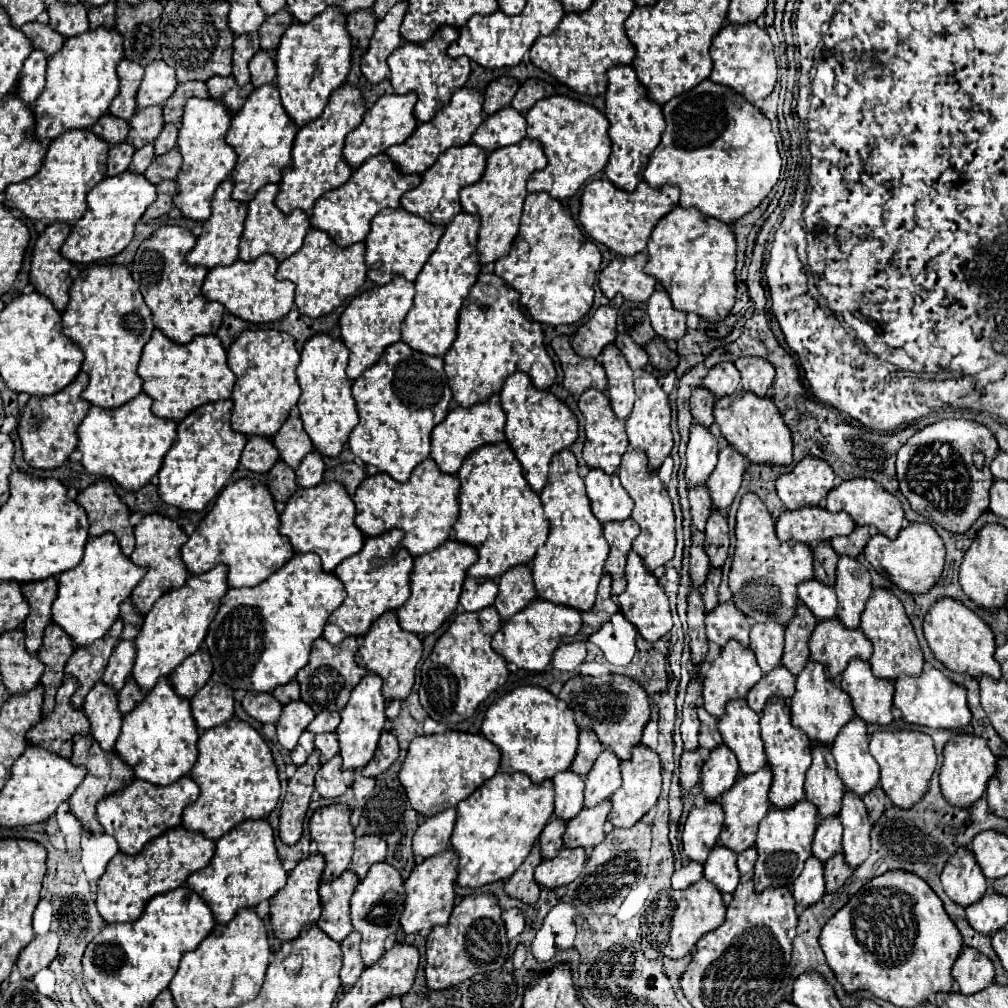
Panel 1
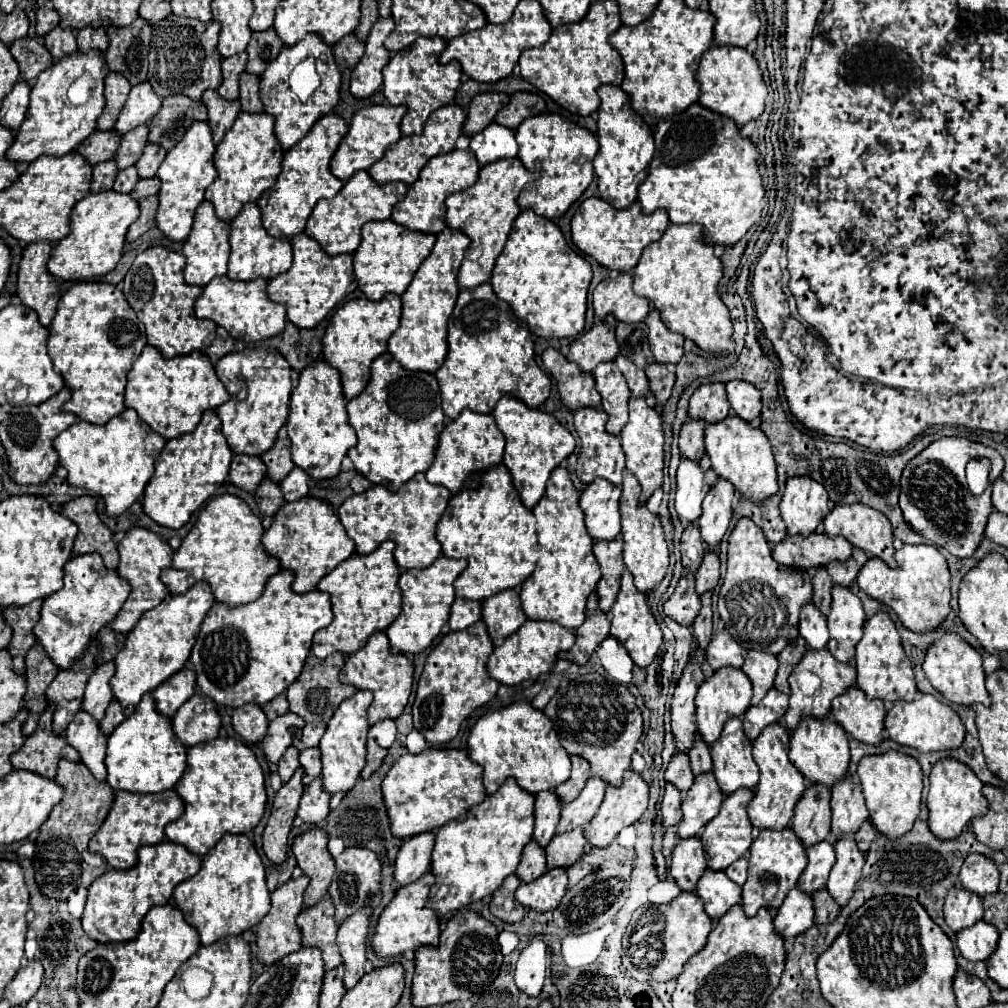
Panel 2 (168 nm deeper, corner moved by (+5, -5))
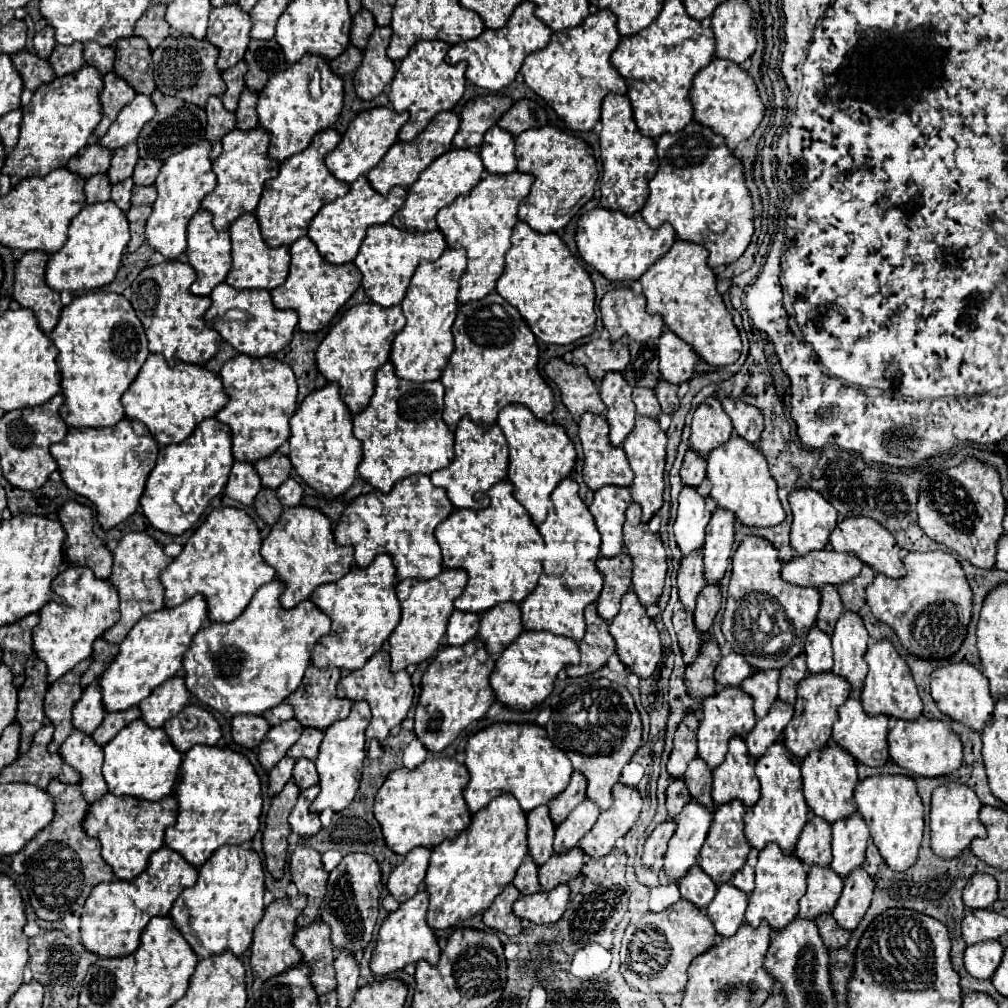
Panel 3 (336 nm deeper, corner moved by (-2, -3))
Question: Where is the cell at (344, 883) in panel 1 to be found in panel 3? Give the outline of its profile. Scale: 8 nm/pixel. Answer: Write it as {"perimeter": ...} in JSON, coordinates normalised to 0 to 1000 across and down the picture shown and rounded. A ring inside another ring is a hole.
{"perimeter":[[[313,914],[307,920],[295,922],[291,930],[291,938],[299,945],[301,955],[307,957],[311,963],[309,977],[314,983],[314,987],[322,987],[332,981],[332,963],[330,963],[332,945],[326,928],[328,928],[326,918]]]}

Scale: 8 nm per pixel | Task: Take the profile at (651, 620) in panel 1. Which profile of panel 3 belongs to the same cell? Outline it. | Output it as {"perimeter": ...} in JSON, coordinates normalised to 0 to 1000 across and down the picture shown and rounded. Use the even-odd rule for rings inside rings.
{"perimeter":[[[624,586],[618,594],[616,594],[616,604],[614,610],[610,610],[604,618],[604,628],[610,634],[610,646],[616,654],[616,658],[630,668],[634,674],[642,674],[648,670],[648,666],[652,664],[652,658],[656,654],[656,634],[654,634],[654,626],[650,622],[650,618],[642,612],[640,602],[636,602],[632,590],[628,586]]]}

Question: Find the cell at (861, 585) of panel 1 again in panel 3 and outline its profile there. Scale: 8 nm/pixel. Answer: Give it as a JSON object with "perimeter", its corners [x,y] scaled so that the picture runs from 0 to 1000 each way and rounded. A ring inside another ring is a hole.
{"perimeter":[[[838,606],[834,614],[828,620],[826,628],[826,668],[836,672],[844,684],[854,684],[860,670],[860,658],[856,654],[862,630],[856,620],[856,614],[852,610],[846,610],[844,606]]]}

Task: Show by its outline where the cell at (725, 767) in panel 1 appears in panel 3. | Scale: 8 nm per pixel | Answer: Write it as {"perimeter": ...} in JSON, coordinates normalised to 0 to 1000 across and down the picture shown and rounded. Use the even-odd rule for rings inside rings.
{"perimeter":[[[684,795],[680,799],[676,809],[672,811],[672,822],[664,834],[658,854],[658,864],[664,876],[674,878],[676,870],[688,858],[691,858],[691,848],[701,830],[705,814],[707,814],[707,807],[695,797]]]}

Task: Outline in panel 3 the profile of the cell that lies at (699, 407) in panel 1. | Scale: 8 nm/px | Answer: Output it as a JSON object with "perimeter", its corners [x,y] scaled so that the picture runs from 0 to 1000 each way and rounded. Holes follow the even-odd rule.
{"perimeter":[[[682,447],[674,471],[676,471],[676,479],[680,483],[691,485],[699,475],[699,459],[695,459],[695,455],[691,455],[691,451],[688,451],[688,447]]]}

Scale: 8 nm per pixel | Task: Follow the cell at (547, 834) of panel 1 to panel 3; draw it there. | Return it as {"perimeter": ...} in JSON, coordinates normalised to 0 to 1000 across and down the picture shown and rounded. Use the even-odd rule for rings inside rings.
{"perimeter":[[[525,848],[517,856],[517,860],[513,862],[509,878],[515,882],[517,888],[527,888],[537,882],[537,878],[533,876],[533,860],[529,860],[529,852],[525,852]]]}

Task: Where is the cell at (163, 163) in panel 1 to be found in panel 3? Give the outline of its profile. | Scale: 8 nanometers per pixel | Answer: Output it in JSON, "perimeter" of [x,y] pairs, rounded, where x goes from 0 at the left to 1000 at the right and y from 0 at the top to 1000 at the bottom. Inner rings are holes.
{"perimeter":[[[132,186],[130,203],[152,203],[154,199],[154,186]]]}

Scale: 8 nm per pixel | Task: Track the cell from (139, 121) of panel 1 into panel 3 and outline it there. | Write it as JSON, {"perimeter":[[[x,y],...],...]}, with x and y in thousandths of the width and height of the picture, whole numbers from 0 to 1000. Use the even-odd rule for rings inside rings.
{"perimeter":[[[128,142],[128,144],[112,150],[110,166],[106,170],[108,180],[114,184],[114,182],[120,182],[120,180],[128,178],[132,174],[136,158],[138,158],[138,154],[136,154],[136,144],[134,142]]]}

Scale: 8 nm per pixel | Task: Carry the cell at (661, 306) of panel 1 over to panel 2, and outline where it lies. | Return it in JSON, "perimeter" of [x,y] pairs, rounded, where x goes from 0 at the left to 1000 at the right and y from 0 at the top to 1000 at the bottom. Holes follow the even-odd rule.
{"perimeter":[[[647,307],[639,320],[643,322],[643,338],[645,338],[645,346],[649,350],[649,356],[655,358],[655,360],[673,360],[675,354],[679,352],[679,346],[677,346],[677,340],[679,340],[679,334],[675,330],[669,330],[665,328],[657,316],[655,316],[655,311],[651,307]]]}

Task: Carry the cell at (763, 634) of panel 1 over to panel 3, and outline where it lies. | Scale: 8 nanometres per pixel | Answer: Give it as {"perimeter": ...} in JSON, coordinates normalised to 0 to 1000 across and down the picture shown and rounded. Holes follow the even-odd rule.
{"perimeter":[[[755,666],[747,668],[743,674],[739,674],[739,678],[735,678],[735,684],[747,693],[747,705],[751,713],[759,711],[771,693],[771,674],[773,666]]]}

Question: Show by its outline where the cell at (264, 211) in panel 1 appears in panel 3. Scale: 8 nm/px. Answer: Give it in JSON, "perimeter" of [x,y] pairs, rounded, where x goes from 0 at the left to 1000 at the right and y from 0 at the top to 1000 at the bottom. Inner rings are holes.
{"perimeter":[[[251,211],[235,215],[233,221],[227,225],[227,233],[229,233],[231,263],[223,277],[225,283],[229,283],[233,287],[265,287],[265,289],[269,289],[271,285],[277,285],[281,281],[281,277],[285,277],[287,245],[275,245],[275,247],[265,245]]]}

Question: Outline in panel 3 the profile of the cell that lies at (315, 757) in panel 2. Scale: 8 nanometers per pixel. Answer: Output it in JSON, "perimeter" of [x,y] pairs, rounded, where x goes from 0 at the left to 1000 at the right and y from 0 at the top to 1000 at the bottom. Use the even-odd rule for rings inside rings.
{"perimeter":[[[295,753],[291,761],[291,773],[297,779],[297,783],[307,783],[314,779],[314,763],[311,761],[311,755],[307,753]]]}

